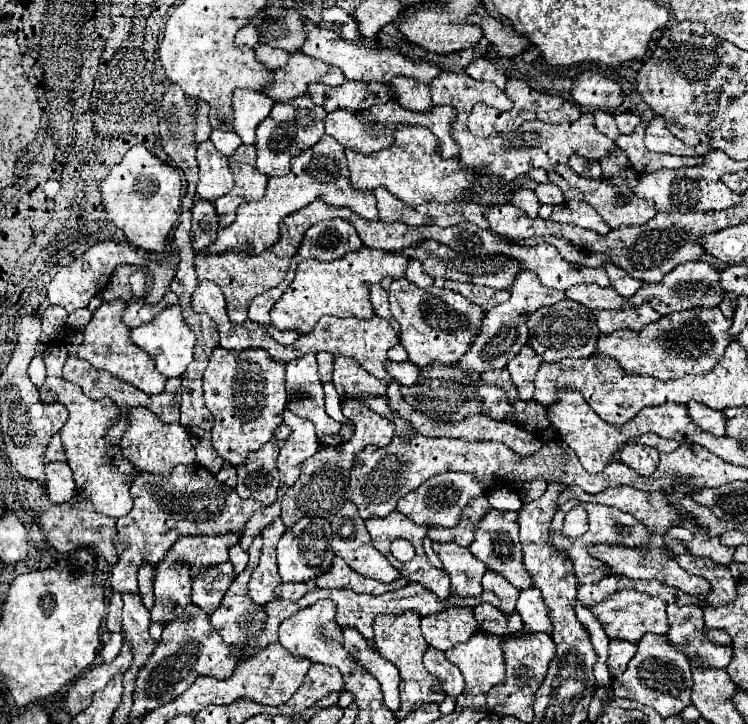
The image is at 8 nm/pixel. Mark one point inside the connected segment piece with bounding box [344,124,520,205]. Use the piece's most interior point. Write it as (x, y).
(411, 168)

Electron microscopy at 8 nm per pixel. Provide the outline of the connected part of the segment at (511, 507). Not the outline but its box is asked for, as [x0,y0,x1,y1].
[488,487,522,511]

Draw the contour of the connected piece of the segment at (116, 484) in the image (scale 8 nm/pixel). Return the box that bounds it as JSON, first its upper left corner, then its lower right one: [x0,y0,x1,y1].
[46,345,134,517]

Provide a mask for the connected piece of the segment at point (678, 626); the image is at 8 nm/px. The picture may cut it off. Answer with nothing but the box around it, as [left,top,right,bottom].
[668,605,732,669]

